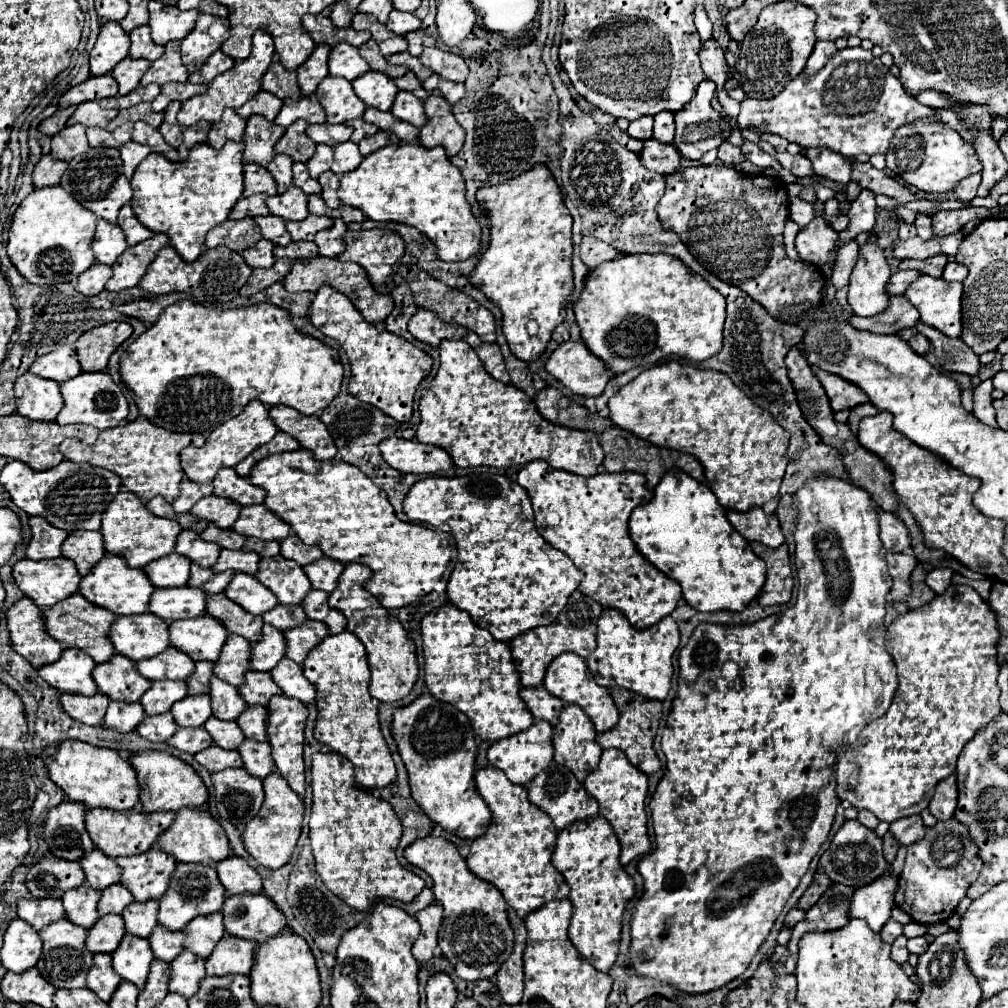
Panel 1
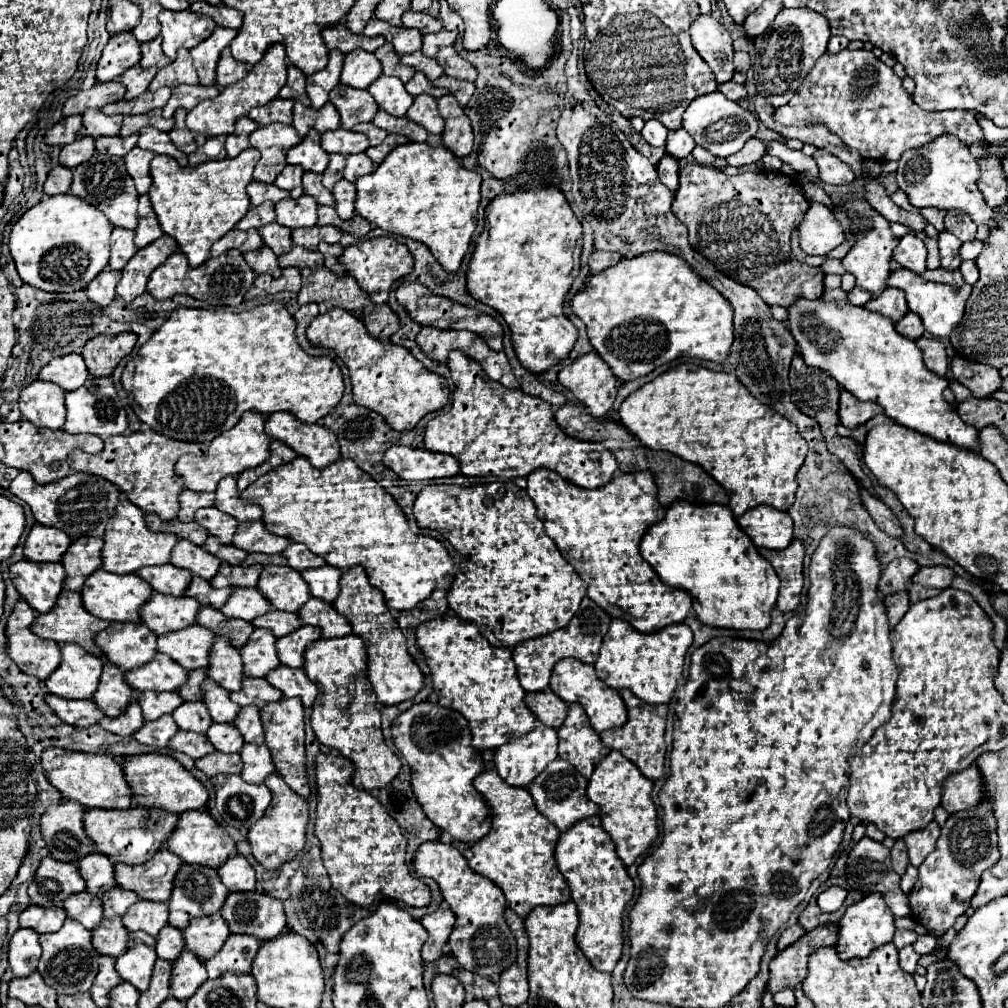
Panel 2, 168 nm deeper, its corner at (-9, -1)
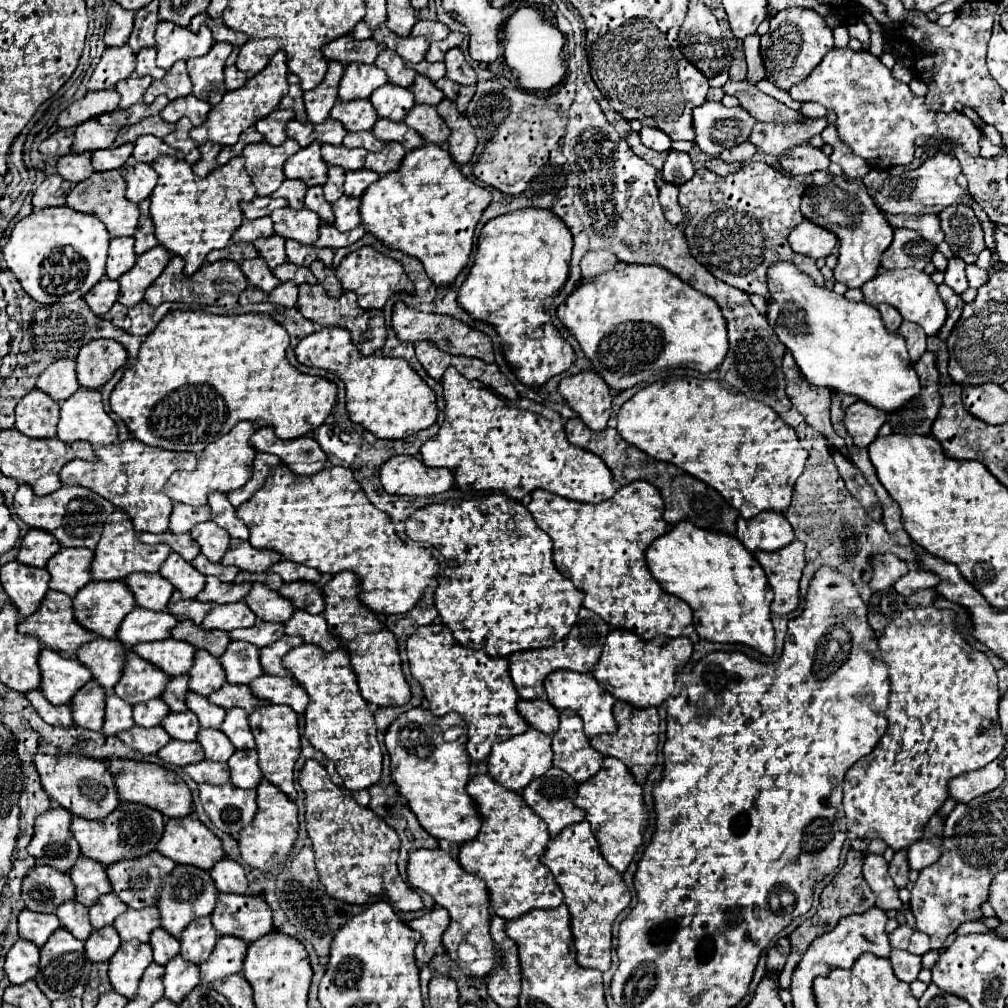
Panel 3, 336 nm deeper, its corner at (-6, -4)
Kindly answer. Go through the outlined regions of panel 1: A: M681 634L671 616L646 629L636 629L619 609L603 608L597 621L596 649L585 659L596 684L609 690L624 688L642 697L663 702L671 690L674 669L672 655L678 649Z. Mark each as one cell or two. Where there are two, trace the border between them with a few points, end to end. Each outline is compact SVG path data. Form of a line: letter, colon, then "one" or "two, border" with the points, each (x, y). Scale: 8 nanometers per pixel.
A: one

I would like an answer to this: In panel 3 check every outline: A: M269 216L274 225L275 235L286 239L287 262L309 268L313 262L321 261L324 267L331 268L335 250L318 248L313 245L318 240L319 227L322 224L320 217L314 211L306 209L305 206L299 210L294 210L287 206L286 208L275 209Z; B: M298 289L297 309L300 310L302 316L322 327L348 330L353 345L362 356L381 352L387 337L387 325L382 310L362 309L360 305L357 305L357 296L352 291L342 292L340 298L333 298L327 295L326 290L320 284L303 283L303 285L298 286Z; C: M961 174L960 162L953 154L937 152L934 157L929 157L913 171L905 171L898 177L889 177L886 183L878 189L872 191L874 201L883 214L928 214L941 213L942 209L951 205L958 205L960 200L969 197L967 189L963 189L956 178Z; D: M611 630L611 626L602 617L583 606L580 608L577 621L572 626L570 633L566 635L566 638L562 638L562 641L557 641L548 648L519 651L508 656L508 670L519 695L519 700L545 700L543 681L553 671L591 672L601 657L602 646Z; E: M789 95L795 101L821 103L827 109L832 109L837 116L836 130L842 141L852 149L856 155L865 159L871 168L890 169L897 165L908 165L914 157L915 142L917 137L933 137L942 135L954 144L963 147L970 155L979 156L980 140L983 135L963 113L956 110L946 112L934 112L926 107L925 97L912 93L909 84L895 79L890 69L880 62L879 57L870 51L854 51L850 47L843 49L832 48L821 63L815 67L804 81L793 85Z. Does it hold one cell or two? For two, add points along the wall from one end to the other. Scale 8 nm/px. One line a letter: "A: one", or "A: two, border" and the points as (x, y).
A: two, border (286, 240), (292, 238), (303, 244), (312, 245)
B: one
C: one
D: one
E: one

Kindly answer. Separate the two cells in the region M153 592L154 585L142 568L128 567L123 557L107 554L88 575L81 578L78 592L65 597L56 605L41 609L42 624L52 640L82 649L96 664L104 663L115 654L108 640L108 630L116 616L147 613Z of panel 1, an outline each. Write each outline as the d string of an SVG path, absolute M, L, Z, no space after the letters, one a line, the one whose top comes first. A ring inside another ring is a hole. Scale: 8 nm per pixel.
M107 554L98 561L92 571L81 578L78 593L97 608L108 609L116 616L136 616L148 612L149 598L154 592L154 585L145 576L142 568L125 565L123 557Z
M72 593L56 605L41 609L41 618L45 633L48 633L52 640L82 649L96 664L104 663L114 656L115 649L108 640L108 630L116 615L108 612L108 609L97 608L97 605L85 600L80 593Z

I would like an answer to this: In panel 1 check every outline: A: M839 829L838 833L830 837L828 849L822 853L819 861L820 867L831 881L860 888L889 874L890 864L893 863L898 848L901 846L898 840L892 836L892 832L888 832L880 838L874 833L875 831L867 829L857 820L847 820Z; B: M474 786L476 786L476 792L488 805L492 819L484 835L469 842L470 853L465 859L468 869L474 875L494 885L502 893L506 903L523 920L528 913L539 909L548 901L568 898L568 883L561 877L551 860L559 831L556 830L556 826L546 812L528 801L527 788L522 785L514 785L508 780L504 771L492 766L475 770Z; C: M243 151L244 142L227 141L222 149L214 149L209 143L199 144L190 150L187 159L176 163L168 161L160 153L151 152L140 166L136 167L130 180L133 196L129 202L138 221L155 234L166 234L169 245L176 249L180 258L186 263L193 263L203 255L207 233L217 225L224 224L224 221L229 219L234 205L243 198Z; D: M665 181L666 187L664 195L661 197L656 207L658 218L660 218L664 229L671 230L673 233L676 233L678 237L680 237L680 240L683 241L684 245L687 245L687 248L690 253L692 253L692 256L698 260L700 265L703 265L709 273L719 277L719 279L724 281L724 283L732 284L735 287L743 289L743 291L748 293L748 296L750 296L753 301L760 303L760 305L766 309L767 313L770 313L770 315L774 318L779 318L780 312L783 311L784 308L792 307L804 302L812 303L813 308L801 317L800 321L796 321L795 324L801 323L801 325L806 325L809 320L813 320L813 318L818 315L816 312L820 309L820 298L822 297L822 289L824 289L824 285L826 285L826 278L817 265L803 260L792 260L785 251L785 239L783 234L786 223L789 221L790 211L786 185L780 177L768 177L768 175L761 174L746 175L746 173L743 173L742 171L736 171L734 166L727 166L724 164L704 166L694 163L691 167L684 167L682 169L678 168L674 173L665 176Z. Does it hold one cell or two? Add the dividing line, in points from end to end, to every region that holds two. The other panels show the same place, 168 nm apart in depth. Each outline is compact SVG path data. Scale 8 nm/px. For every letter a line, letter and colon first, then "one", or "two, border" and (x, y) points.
A: two, border (881, 838), (882, 855), (889, 864)
B: one
C: one
D: one

